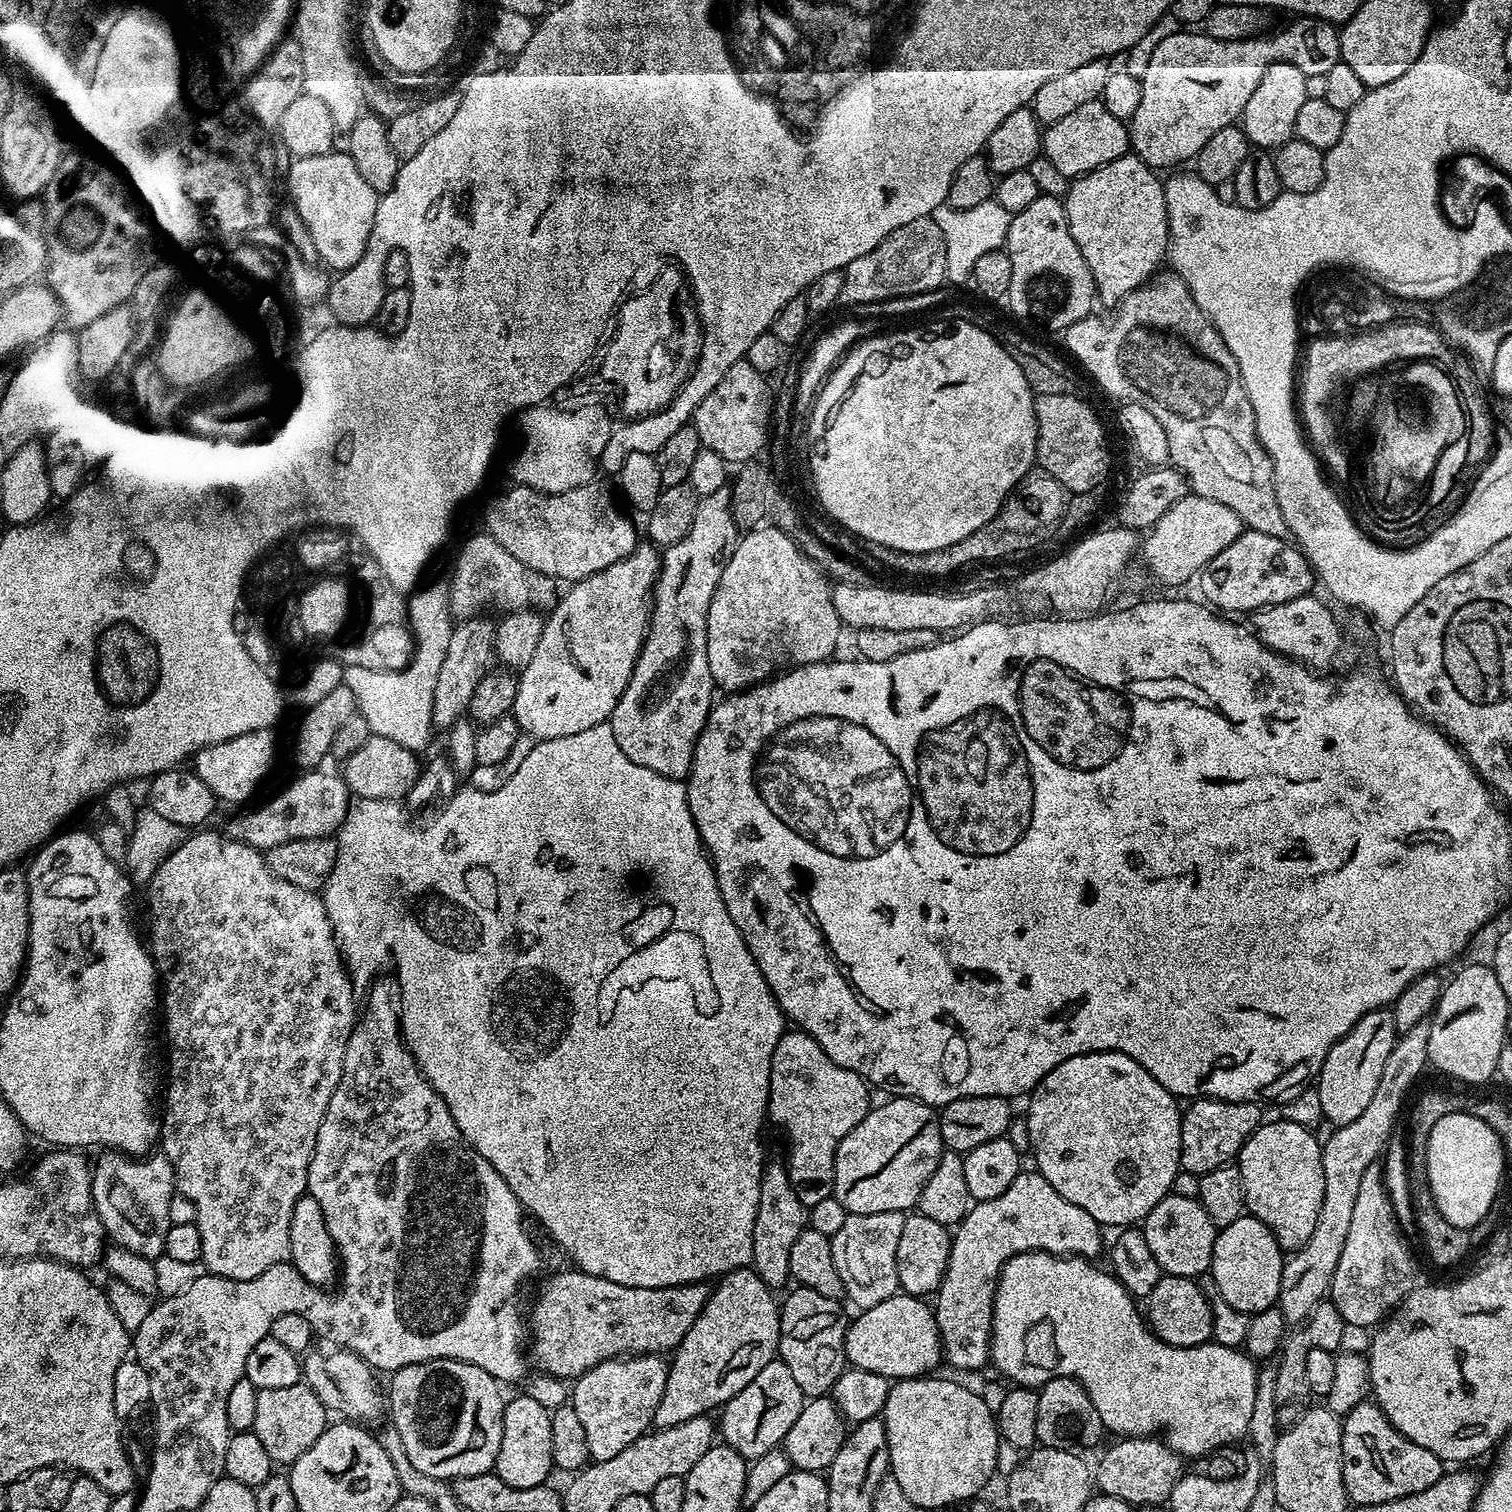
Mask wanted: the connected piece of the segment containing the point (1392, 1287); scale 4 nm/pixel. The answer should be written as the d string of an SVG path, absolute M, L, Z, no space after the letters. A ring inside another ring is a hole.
M1379 1163L1371 1164L1366 1166L1366 1174L1362 1174L1350 1231L1346 1233L1346 1246L1342 1246L1330 1289L1331 1302L1338 1306L1338 1314L1342 1314L1345 1325L1352 1327L1353 1324L1356 1328L1371 1329L1379 1325L1418 1284L1416 1264L1400 1233L1396 1208L1384 1189L1384 1172L1380 1167Z

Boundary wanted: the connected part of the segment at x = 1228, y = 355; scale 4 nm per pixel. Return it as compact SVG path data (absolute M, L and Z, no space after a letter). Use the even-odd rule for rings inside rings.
M1161 271L1159 275L1149 280L1141 288L1135 288L1125 300L1121 300L1111 315L1110 326L1102 324L1099 320L1088 320L1072 328L1072 332L1069 332L1068 343L1075 349L1077 356L1080 356L1080 359L1084 360L1089 368L1092 368L1092 372L1100 378L1105 387L1112 389L1112 392L1120 393L1122 396L1130 396L1135 400L1141 400L1146 410L1150 410L1154 414L1154 418L1158 418L1158 422L1162 422L1162 426L1166 430L1166 438L1170 438L1168 459L1184 473L1189 489L1195 495L1210 498L1210 502L1222 502L1222 506L1230 506L1230 510L1234 510L1234 514L1238 514L1240 523L1245 529L1288 540L1290 536L1288 523L1286 518L1282 518L1282 506L1278 506L1276 487L1272 481L1272 459L1269 458L1267 450L1260 445L1260 439L1256 433L1256 415L1252 409L1250 398L1244 389L1244 383L1240 377L1240 367L1234 358L1234 354L1223 340L1222 334L1212 324L1211 316L1198 306L1198 302L1188 288L1186 281L1177 276L1175 271Z

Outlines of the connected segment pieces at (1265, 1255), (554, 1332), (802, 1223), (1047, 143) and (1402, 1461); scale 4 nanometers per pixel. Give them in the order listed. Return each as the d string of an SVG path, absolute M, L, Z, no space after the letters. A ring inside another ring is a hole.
M1245 1214L1238 1222L1230 1222L1230 1226L1217 1231L1210 1271L1214 1282L1218 1282L1218 1290L1222 1290L1222 1298L1226 1298L1234 1310L1255 1314L1279 1301L1285 1259L1285 1249L1270 1229L1257 1216Z
M571 1271L550 1277L541 1286L536 1305L530 1308L531 1359L541 1373L567 1382L607 1360L671 1353L686 1338L710 1295L704 1282L674 1288L635 1288Z
M769 1163L764 1169L760 1187L760 1205L758 1218L754 1222L754 1246L752 1247L751 1267L766 1282L769 1288L779 1290L784 1283L789 1283L792 1270L790 1254L792 1247L810 1224L809 1209L798 1198L788 1176L788 1169L783 1163Z
M1101 99L1085 102L1078 110L1066 114L1066 118L1047 125L1042 132L1042 155L1070 178L1098 170L1098 166L1106 166L1106 162L1114 162L1114 158L1122 158L1129 152L1129 125L1110 114Z
M1365 1402L1354 1406L1343 1417L1342 1436L1342 1478L1346 1494L1353 1505L1381 1504L1410 1494L1418 1494L1444 1475L1446 1468L1430 1450L1418 1446L1401 1434L1386 1418L1379 1403Z

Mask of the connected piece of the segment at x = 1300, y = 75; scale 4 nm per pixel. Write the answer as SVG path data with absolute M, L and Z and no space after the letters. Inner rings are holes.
M1279 60L1269 68L1268 73L1258 82L1258 90L1250 94L1250 102L1246 102L1242 117L1242 127L1248 136L1249 145L1260 150L1281 148L1287 140L1295 137L1295 123L1298 110L1308 100L1306 94L1306 76L1298 66Z

